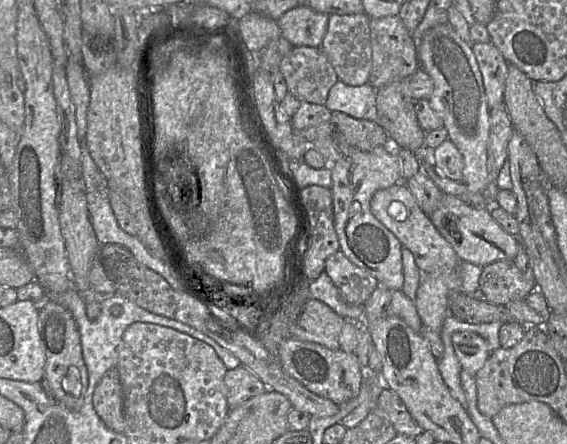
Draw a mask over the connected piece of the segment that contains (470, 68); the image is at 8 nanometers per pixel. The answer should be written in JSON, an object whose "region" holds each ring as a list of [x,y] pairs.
{"region":[[[449,23],[440,24],[424,34],[417,56],[420,67],[434,82],[434,92],[429,99],[430,106],[443,119],[448,138],[463,156],[462,182],[470,191],[483,193],[489,183],[490,109],[482,74],[471,46],[459,37]]]}

